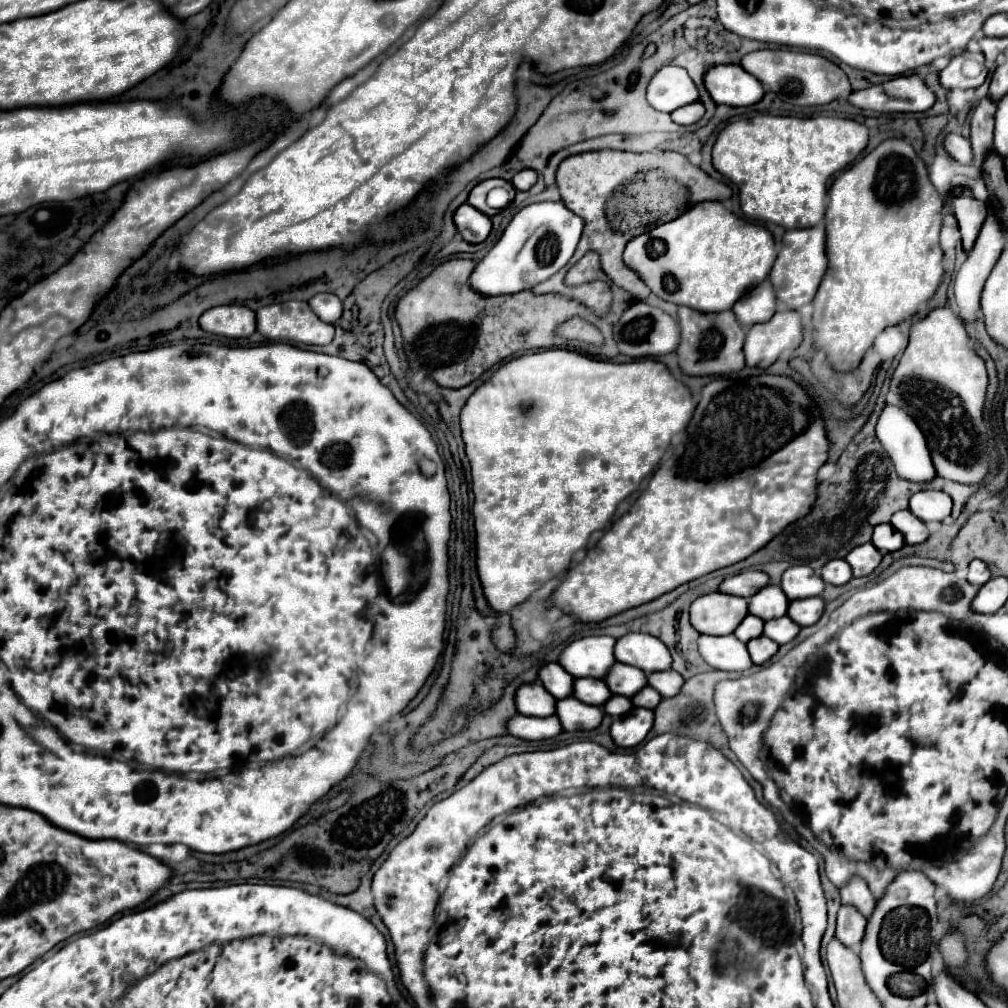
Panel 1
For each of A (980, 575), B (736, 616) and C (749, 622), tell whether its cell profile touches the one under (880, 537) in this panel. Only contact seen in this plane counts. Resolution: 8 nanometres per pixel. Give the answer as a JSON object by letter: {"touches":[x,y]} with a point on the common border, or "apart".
{"A":"apart","B":"apart","C":"apart"}

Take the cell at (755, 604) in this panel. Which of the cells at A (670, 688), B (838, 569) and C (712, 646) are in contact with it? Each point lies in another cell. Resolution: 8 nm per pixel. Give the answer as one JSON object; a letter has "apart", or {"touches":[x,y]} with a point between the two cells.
{"A":"apart","B":"apart","C":"apart"}

